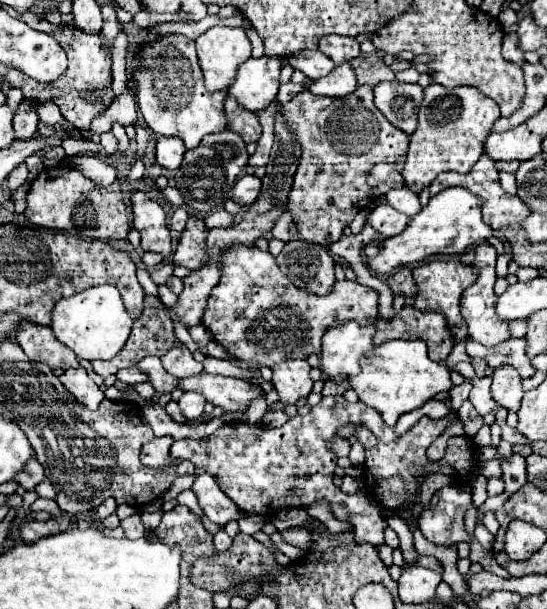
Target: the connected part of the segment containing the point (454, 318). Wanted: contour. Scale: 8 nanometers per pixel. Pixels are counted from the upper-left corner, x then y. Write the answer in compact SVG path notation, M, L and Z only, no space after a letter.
M430 261L424 265L418 265L412 269L414 281L418 283L418 293L414 299L414 307L420 311L440 311L448 319L448 327L452 329L452 335L456 341L466 339L466 321L460 315L460 295L462 291L474 283L476 271L472 265L462 265L460 261Z

